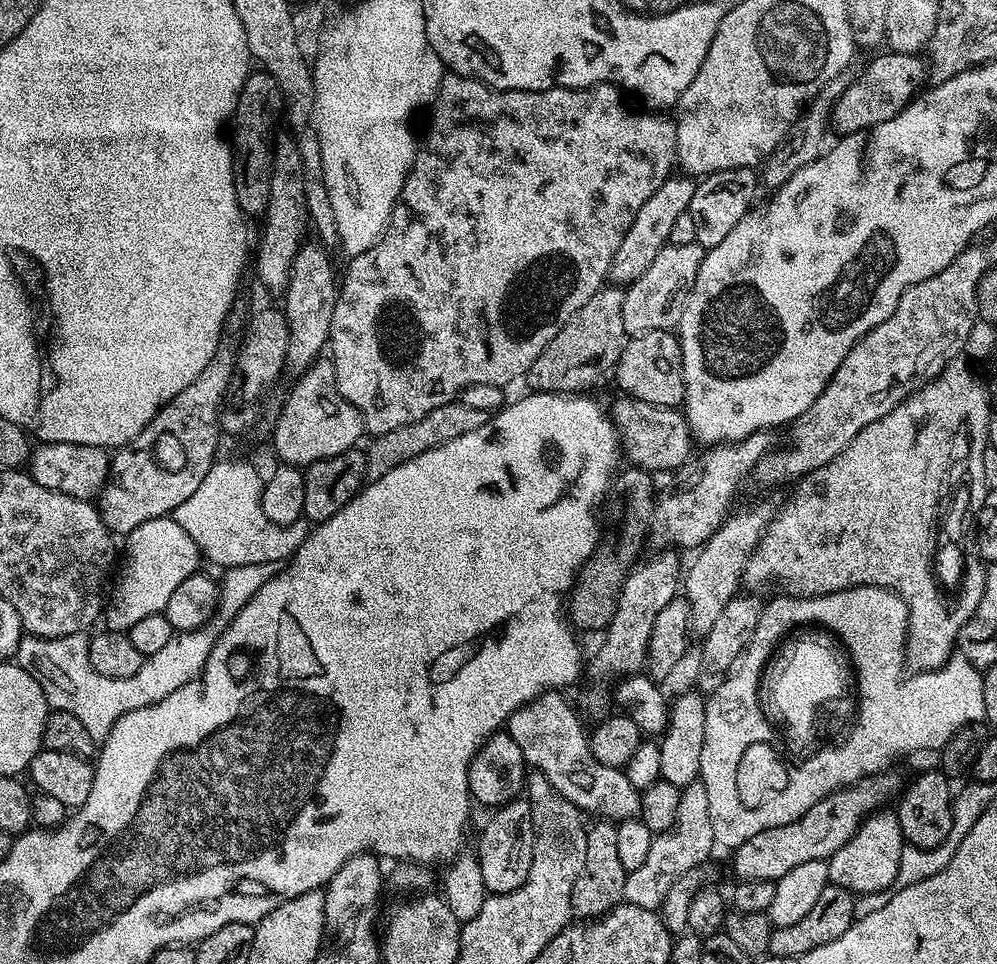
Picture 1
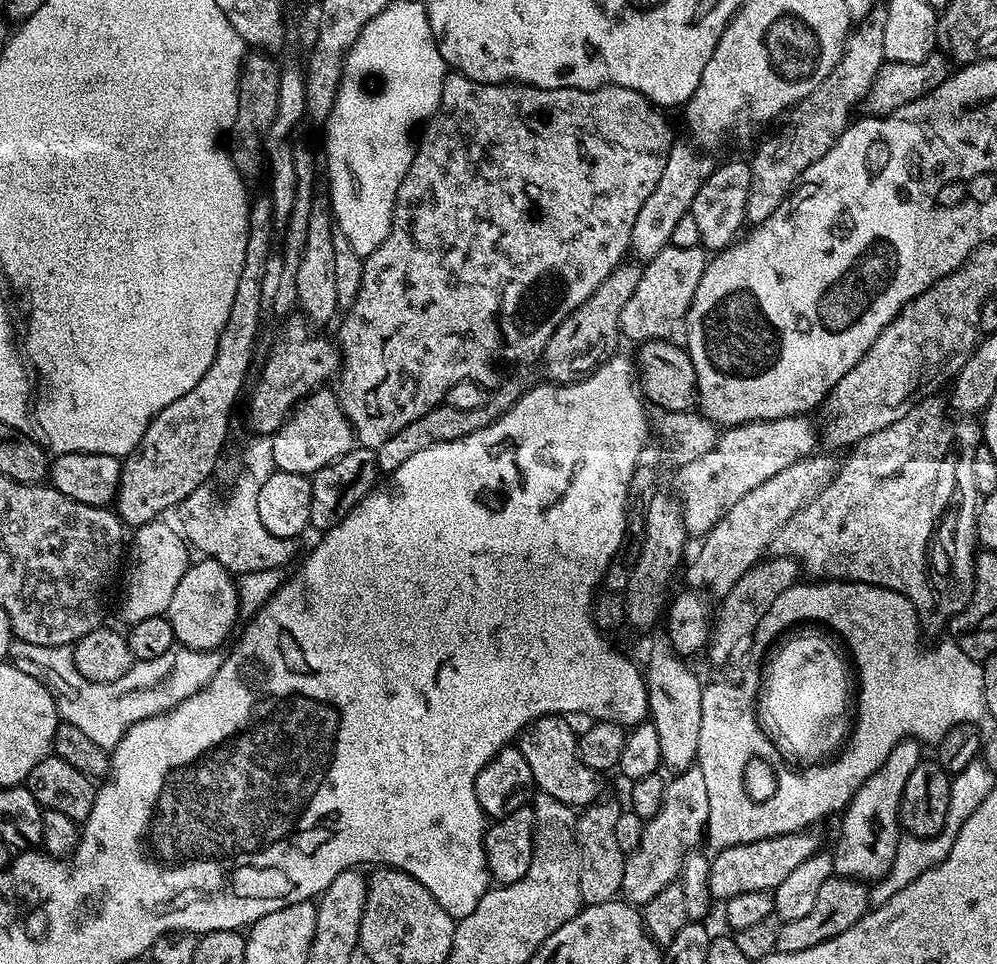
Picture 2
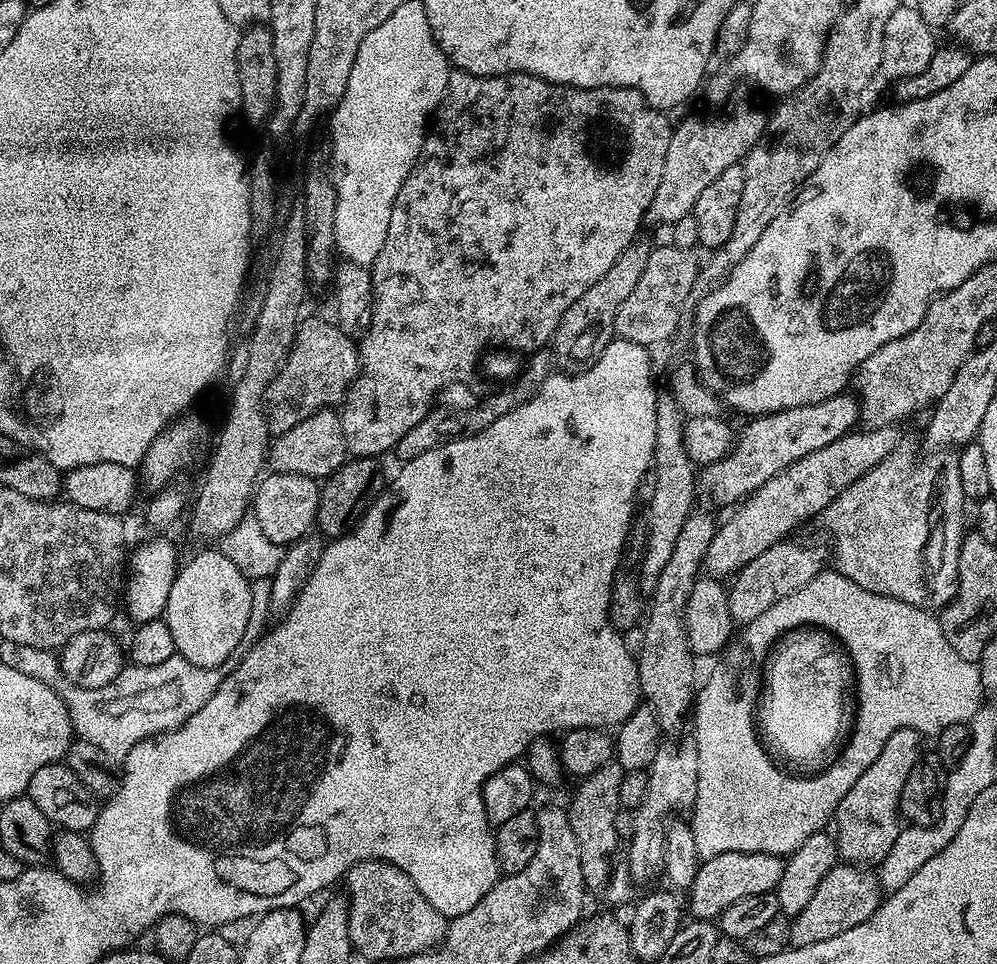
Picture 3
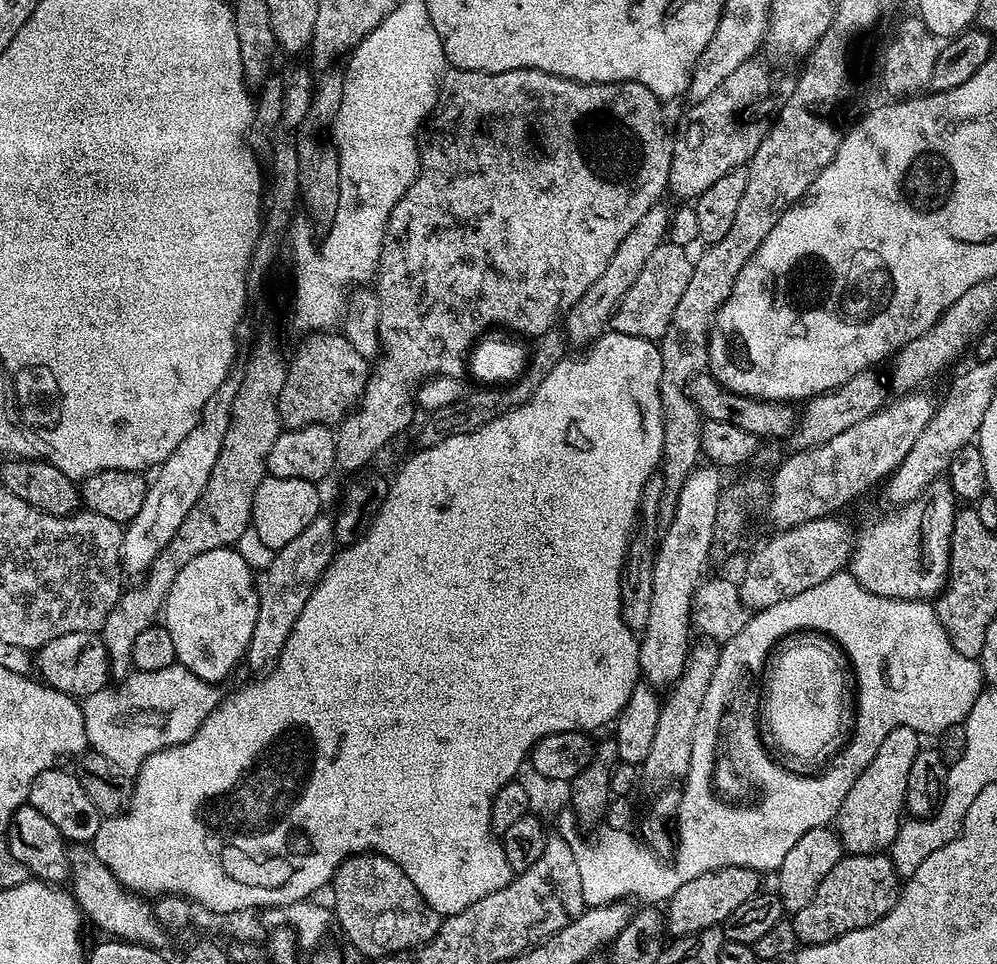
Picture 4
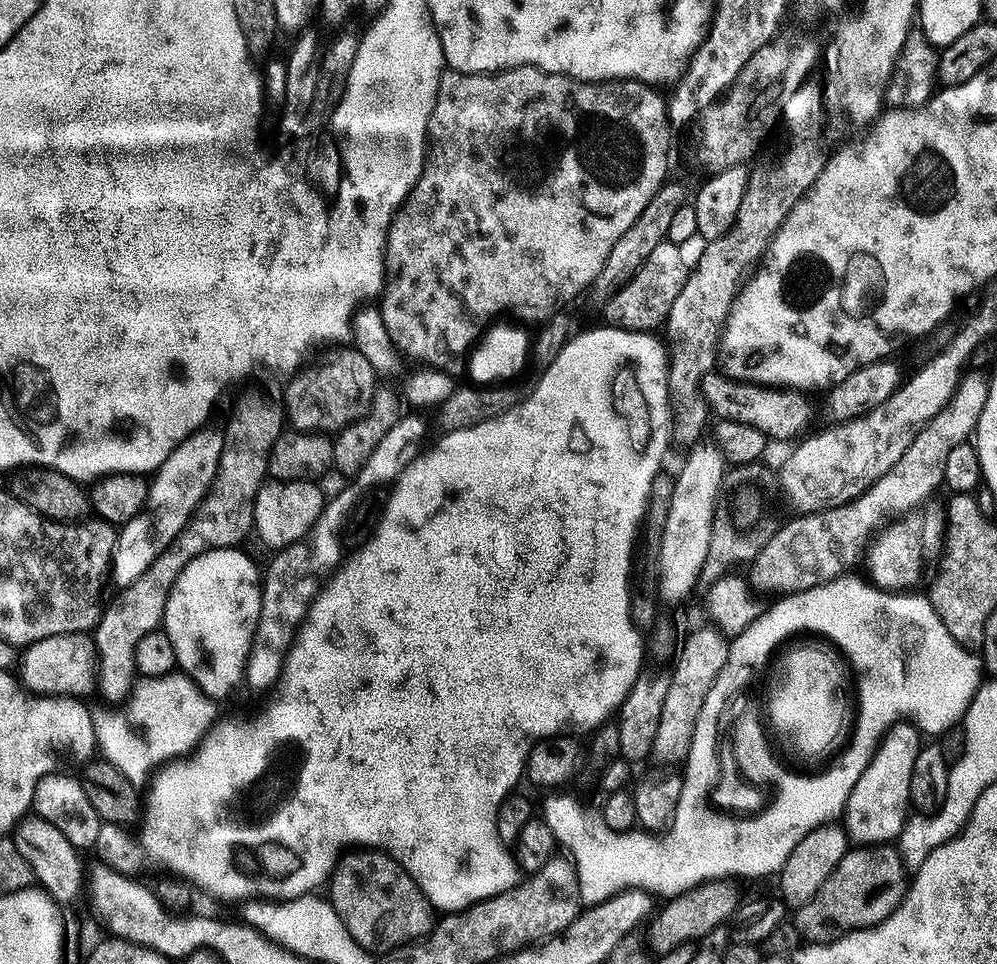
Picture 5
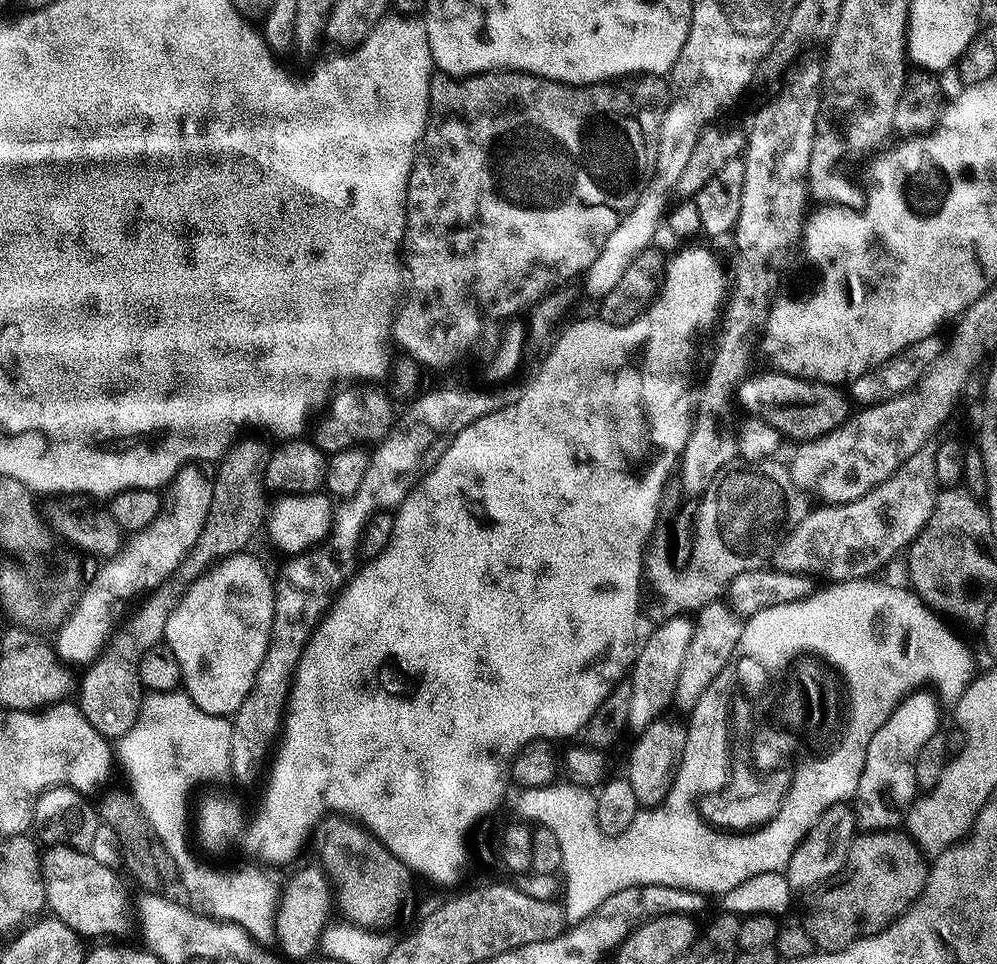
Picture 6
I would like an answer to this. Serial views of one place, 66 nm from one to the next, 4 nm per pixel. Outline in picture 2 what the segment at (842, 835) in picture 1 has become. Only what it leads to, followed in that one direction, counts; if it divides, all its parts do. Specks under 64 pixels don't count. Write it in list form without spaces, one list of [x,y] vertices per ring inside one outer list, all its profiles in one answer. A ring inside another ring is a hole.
[[[815,831],[791,832],[758,842],[721,848],[711,857],[709,866],[709,893],[713,901],[723,902],[734,898],[734,894],[746,894],[750,890],[774,890],[801,862],[806,862],[822,844]]]

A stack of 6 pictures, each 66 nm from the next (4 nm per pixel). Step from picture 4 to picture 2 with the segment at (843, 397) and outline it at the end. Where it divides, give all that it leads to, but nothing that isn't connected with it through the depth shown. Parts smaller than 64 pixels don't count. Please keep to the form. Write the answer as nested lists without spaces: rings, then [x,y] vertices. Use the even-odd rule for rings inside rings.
[[[807,415],[783,416],[773,420],[755,420],[749,424],[733,424],[725,427],[717,435],[714,450],[710,450],[703,458],[697,458],[695,462],[686,462],[679,465],[676,470],[675,495],[678,497],[684,509],[684,528],[688,531],[689,537],[703,538],[735,504],[750,490],[762,486],[766,478],[774,478],[774,474],[782,474],[786,466],[794,466],[794,462],[804,460],[817,451],[818,428],[808,421]]]

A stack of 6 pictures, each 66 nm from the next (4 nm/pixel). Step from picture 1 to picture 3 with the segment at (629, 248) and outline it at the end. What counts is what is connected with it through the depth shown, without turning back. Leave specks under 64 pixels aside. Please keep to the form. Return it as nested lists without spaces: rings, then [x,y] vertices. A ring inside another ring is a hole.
[[[736,92],[732,96],[732,112],[725,116],[688,116],[673,127],[670,146],[666,150],[666,166],[662,166],[662,179],[658,191],[648,207],[647,225],[671,226],[679,218],[691,215],[694,203],[722,170],[741,163],[764,133],[765,113],[748,112],[744,96]]]

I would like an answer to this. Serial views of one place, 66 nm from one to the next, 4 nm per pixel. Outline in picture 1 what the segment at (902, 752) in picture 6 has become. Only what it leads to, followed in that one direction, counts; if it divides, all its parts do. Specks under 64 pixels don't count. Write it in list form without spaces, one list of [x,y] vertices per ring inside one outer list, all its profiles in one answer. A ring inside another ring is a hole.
[[[881,810],[872,813],[861,823],[860,829],[829,858],[828,879],[853,894],[869,896],[871,892],[887,892],[896,884],[898,878],[898,862],[902,858],[902,850],[906,841],[895,811]]]

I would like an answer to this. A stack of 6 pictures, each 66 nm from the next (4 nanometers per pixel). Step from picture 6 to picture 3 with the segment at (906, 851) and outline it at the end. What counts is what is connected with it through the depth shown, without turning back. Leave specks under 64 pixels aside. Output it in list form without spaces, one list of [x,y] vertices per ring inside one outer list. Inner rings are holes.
[[[838,862],[822,878],[822,882],[810,897],[810,903],[797,916],[791,917],[790,945],[793,948],[814,946],[814,942],[826,942],[826,938],[838,938],[854,926],[862,926],[879,910],[882,893],[879,875],[871,867]]]

